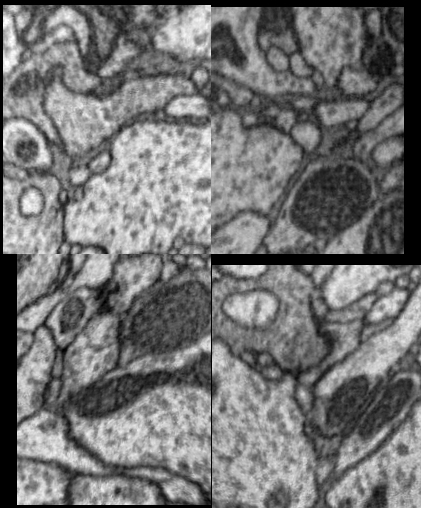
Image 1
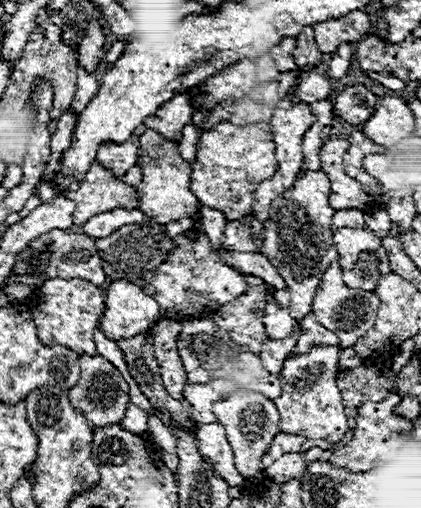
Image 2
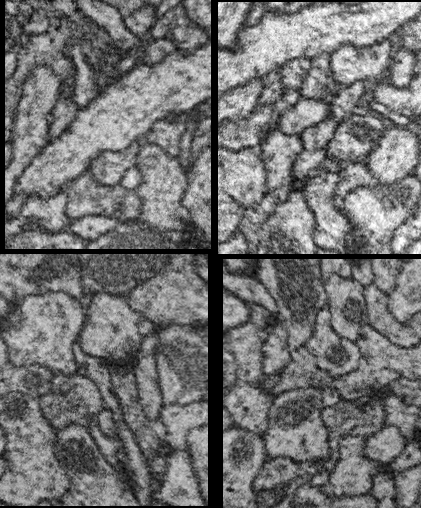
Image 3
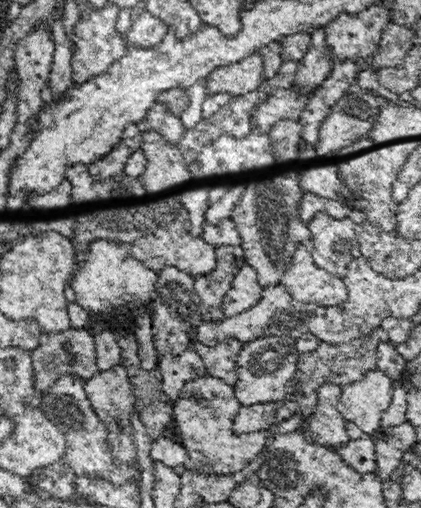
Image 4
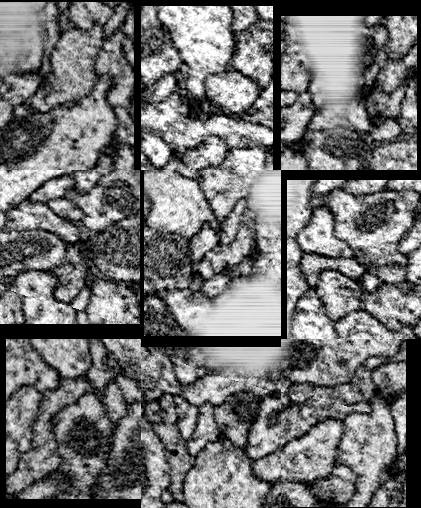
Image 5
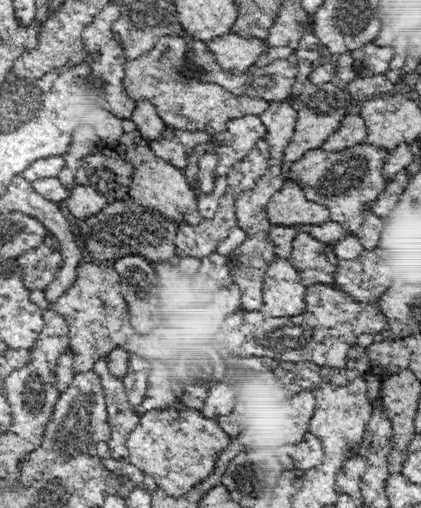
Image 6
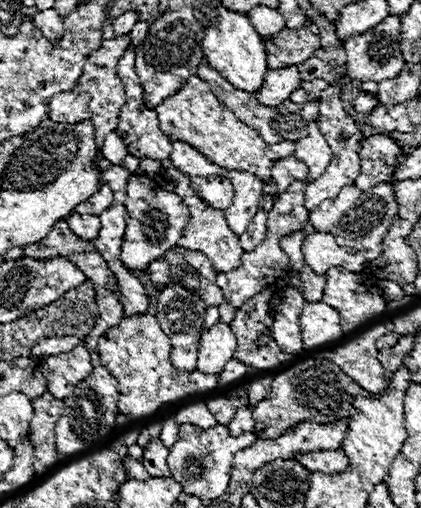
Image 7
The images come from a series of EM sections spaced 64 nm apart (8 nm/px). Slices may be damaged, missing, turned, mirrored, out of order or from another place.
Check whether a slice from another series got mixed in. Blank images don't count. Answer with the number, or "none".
1

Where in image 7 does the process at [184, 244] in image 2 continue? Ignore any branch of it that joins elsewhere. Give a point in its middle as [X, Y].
[218, 346]

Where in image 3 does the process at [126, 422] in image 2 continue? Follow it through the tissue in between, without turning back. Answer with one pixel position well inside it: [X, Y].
[106, 425]

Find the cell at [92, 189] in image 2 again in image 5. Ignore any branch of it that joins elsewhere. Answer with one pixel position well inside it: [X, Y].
[120, 195]

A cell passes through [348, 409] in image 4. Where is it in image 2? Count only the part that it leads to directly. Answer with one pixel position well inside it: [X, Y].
[409, 408]

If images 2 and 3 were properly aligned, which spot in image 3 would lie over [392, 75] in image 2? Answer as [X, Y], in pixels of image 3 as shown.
[402, 113]

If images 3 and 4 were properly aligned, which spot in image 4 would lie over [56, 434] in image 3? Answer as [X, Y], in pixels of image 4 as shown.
[50, 395]

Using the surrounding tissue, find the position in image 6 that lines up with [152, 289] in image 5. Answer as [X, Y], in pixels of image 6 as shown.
[133, 257]

